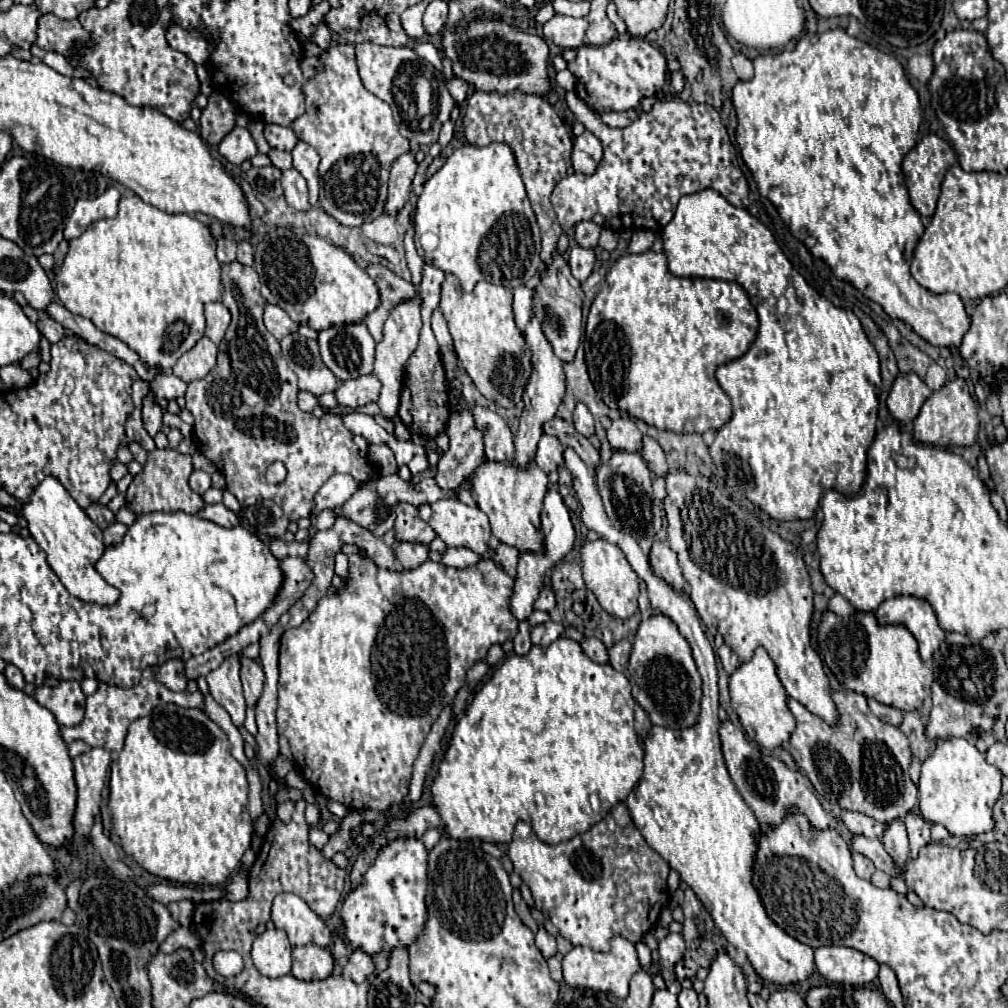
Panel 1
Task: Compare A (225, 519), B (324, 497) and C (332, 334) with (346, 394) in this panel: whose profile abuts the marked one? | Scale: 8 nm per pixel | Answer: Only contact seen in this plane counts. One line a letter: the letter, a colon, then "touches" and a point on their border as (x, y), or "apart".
A: apart
B: apart
C: touches (356, 378)

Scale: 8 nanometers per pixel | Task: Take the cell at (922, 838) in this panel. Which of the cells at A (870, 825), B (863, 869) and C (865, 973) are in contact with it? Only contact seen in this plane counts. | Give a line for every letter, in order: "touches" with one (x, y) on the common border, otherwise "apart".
A: apart
B: apart
C: apart

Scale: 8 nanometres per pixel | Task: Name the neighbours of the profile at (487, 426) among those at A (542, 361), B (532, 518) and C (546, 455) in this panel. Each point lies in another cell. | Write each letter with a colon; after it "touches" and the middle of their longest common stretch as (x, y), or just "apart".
A: touches (514, 450)
B: touches (498, 460)
C: apart

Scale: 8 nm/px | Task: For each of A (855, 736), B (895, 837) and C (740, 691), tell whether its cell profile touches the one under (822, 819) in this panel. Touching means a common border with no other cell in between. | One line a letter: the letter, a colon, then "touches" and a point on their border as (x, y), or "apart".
A: touches (810, 784)
B: apart
C: touches (753, 741)

